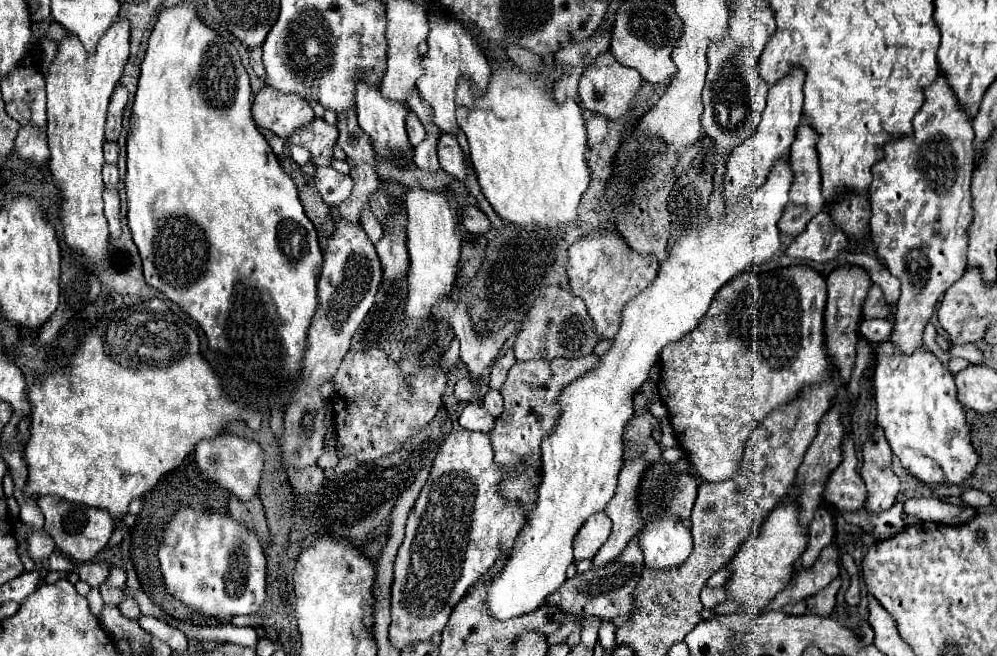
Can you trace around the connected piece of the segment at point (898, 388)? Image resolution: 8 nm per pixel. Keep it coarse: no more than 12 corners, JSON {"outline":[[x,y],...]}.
{"outline":[[931,351],[877,355],[877,423],[915,481],[961,485],[979,453]]}

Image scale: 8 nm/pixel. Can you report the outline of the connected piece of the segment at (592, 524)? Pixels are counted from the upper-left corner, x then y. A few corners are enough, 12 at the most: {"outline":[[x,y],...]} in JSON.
{"outline":[[599,511],[575,535],[575,559],[593,559],[611,519]]}

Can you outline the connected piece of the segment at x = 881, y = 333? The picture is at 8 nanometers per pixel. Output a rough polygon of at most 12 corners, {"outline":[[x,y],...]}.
{"outline":[[863,319],[859,333],[873,345],[887,339],[887,319]]}

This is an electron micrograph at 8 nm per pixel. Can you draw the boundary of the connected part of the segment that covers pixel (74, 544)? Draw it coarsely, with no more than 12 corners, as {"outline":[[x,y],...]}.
{"outline":[[37,497],[43,531],[75,563],[91,561],[115,529],[103,509]]}

